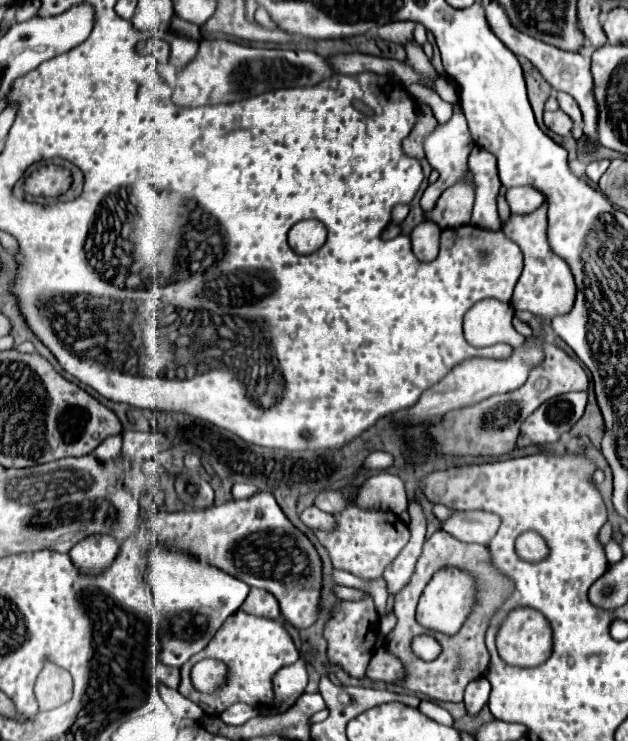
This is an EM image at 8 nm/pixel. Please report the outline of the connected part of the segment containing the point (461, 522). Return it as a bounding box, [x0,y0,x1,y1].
[442,510,500,544]

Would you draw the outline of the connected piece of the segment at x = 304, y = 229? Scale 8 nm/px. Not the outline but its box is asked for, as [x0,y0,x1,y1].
[288,220,326,254]

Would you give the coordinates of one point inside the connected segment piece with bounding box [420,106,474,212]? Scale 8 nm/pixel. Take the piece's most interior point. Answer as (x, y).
(447, 148)

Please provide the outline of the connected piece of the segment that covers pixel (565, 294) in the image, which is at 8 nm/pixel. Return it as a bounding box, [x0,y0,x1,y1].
[506,204,576,322]

